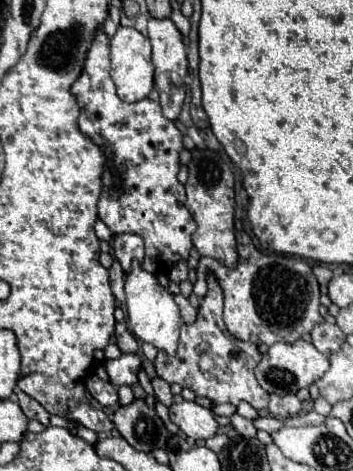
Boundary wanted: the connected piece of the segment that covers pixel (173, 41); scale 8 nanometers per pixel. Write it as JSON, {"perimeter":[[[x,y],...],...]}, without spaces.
{"perimeter":[[[149,17],[149,39],[153,45],[153,65],[155,73],[171,73],[177,71],[179,75],[187,75],[187,53],[183,45],[183,35],[175,27],[175,23],[165,19]]]}

